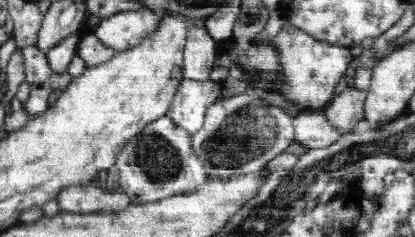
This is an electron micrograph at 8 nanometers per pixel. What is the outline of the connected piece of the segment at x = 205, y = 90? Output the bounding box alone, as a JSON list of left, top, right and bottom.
[167,78,221,137]

